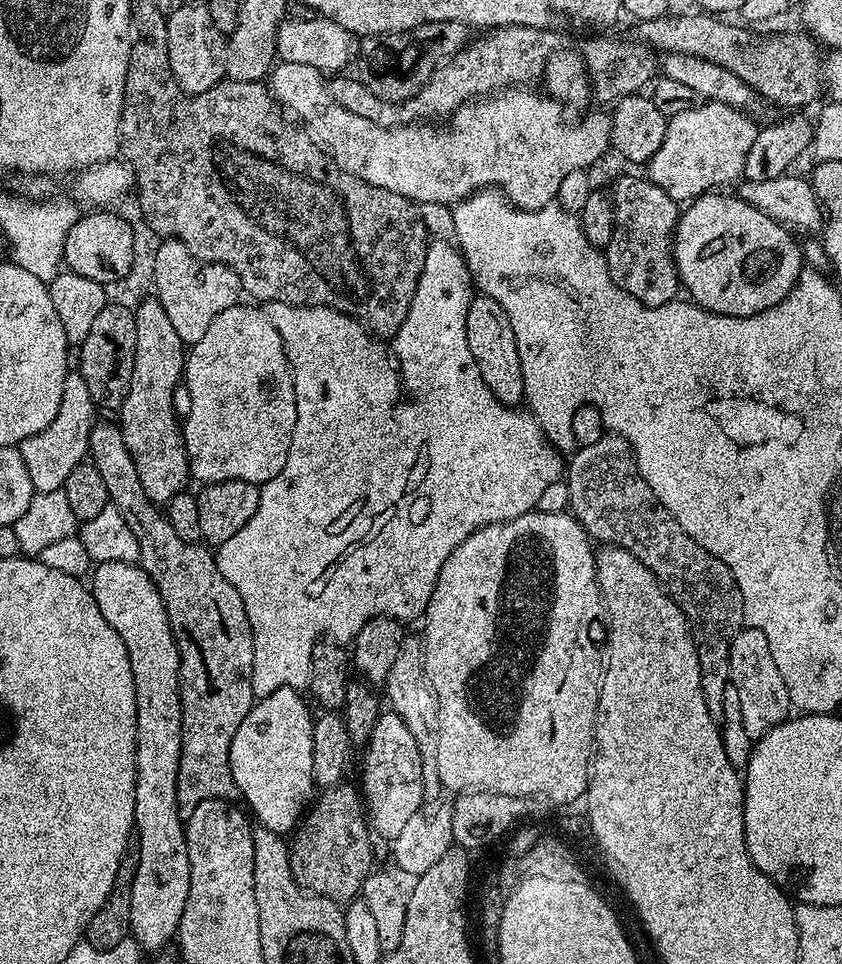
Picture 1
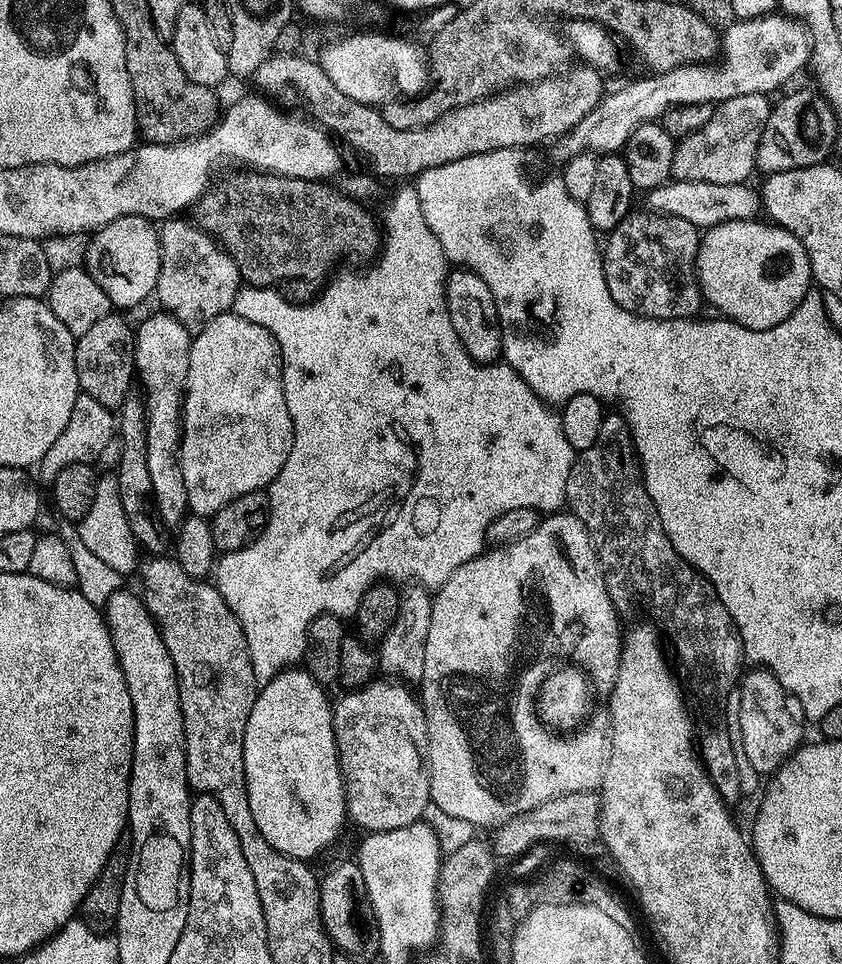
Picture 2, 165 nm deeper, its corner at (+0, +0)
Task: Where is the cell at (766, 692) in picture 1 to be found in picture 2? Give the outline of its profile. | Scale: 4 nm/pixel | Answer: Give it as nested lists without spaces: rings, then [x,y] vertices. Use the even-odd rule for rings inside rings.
[[[767,670],[748,671],[743,673],[738,685],[740,693],[740,729],[742,730],[742,742],[739,747],[742,749],[742,756],[746,761],[747,767],[749,764],[756,772],[775,774],[783,768],[796,749],[805,743],[804,727],[806,727],[806,721],[802,710],[802,702],[797,696],[786,691],[772,672]]]

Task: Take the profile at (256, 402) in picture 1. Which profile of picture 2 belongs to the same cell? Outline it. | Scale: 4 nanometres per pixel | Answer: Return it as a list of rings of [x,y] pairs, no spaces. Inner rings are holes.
[[[231,310],[223,312],[222,315],[210,322],[206,322],[192,337],[188,386],[184,389],[184,415],[180,433],[180,465],[182,466],[182,482],[186,482],[189,513],[193,516],[211,518],[216,515],[216,512],[222,510],[224,506],[234,502],[234,498],[242,498],[242,494],[267,489],[272,479],[278,474],[278,470],[282,470],[282,466],[292,449],[293,438],[292,419],[284,397],[284,369],[280,358],[280,348],[276,344],[276,339],[272,337],[272,332],[258,326],[258,322],[250,322],[246,318],[237,316]]]

